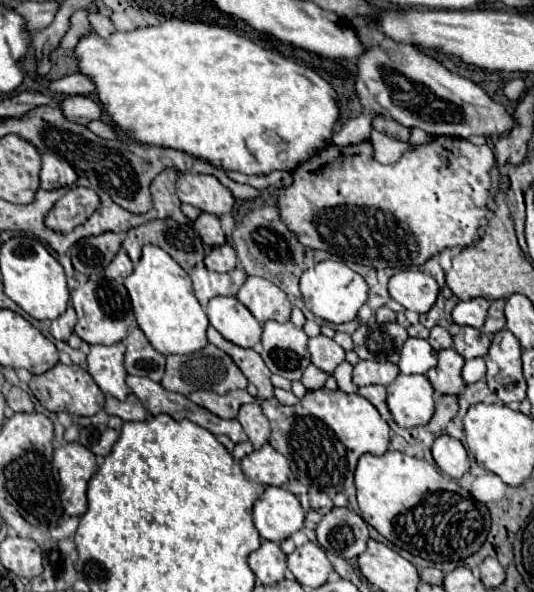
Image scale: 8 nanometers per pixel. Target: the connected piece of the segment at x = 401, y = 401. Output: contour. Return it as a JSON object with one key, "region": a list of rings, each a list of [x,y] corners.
{"region":[[[398,374],[388,386],[388,408],[398,426],[424,426],[434,414],[434,388],[422,374]]]}

